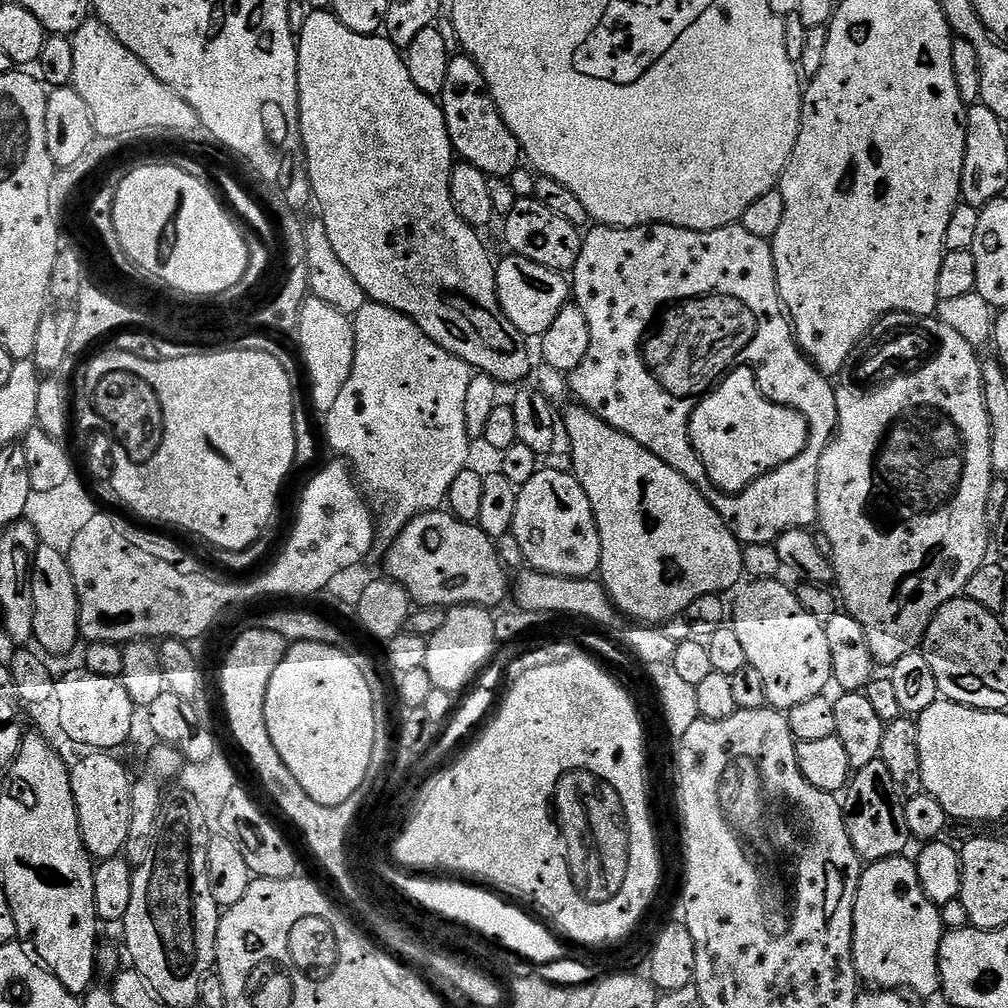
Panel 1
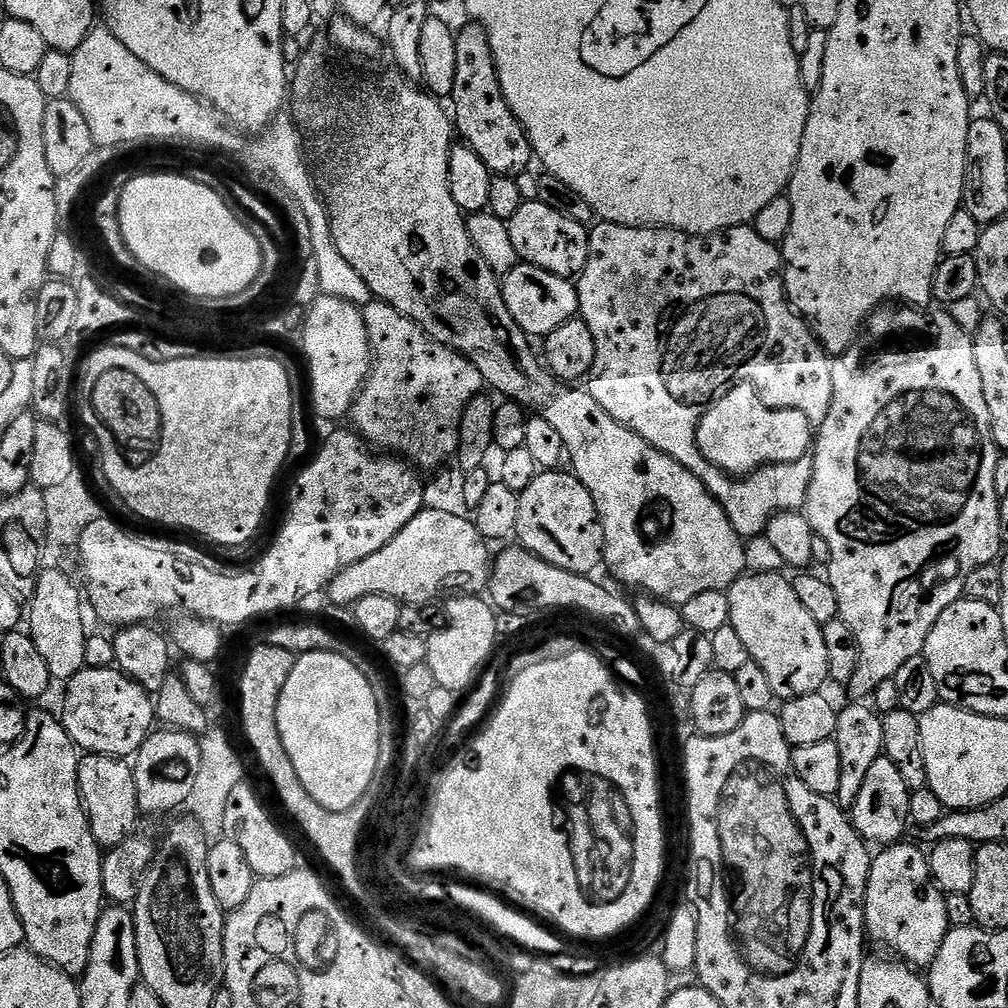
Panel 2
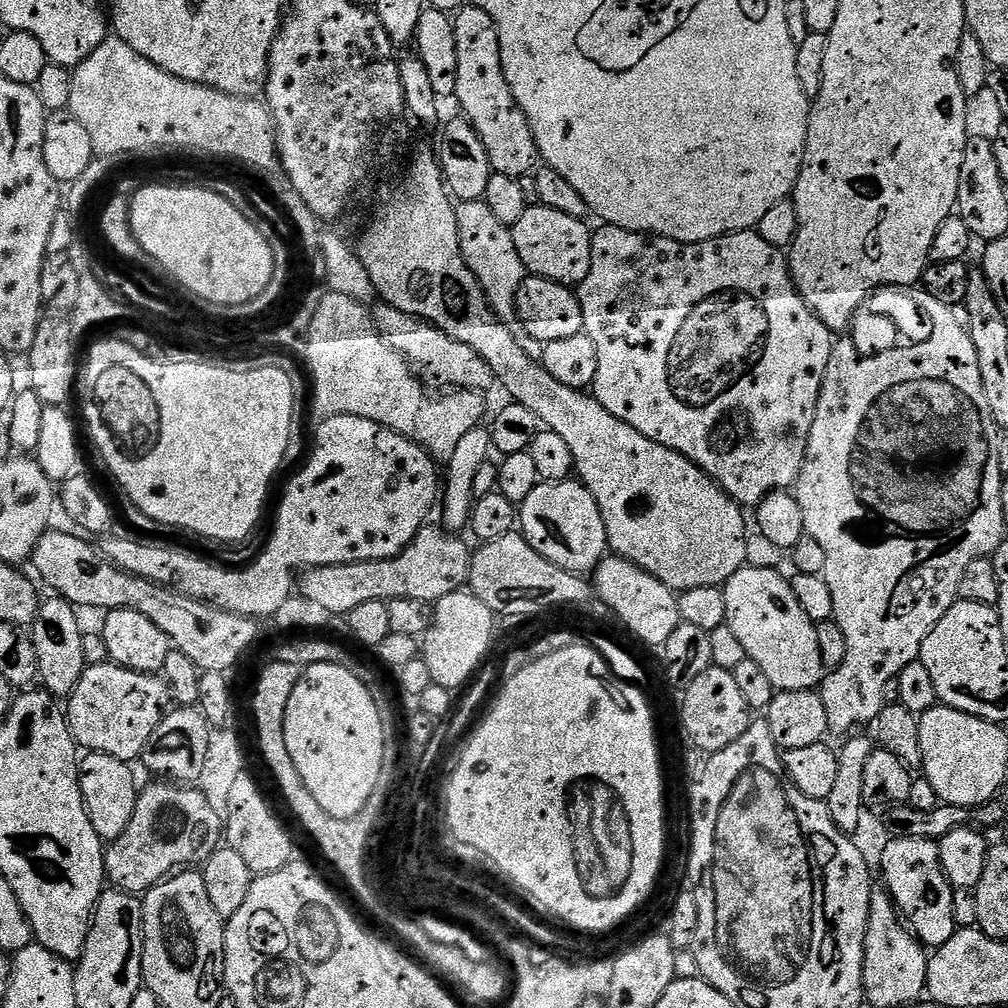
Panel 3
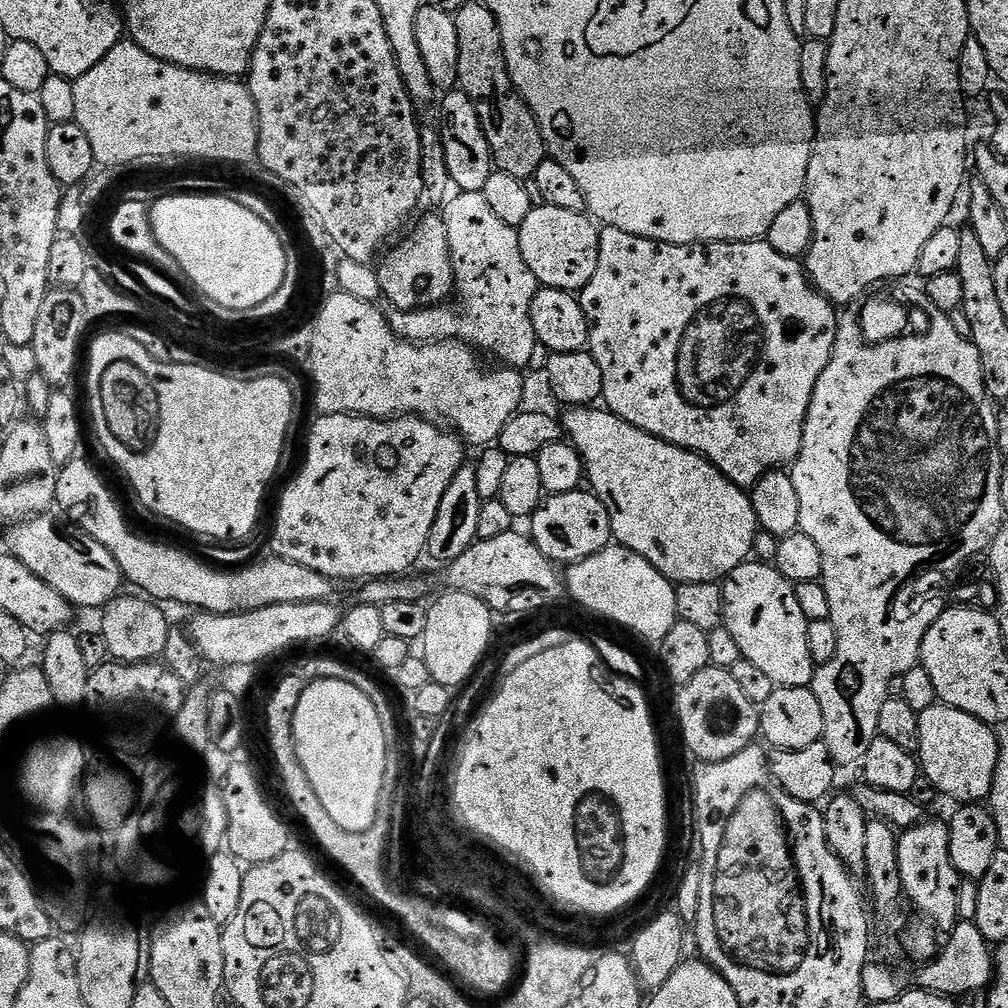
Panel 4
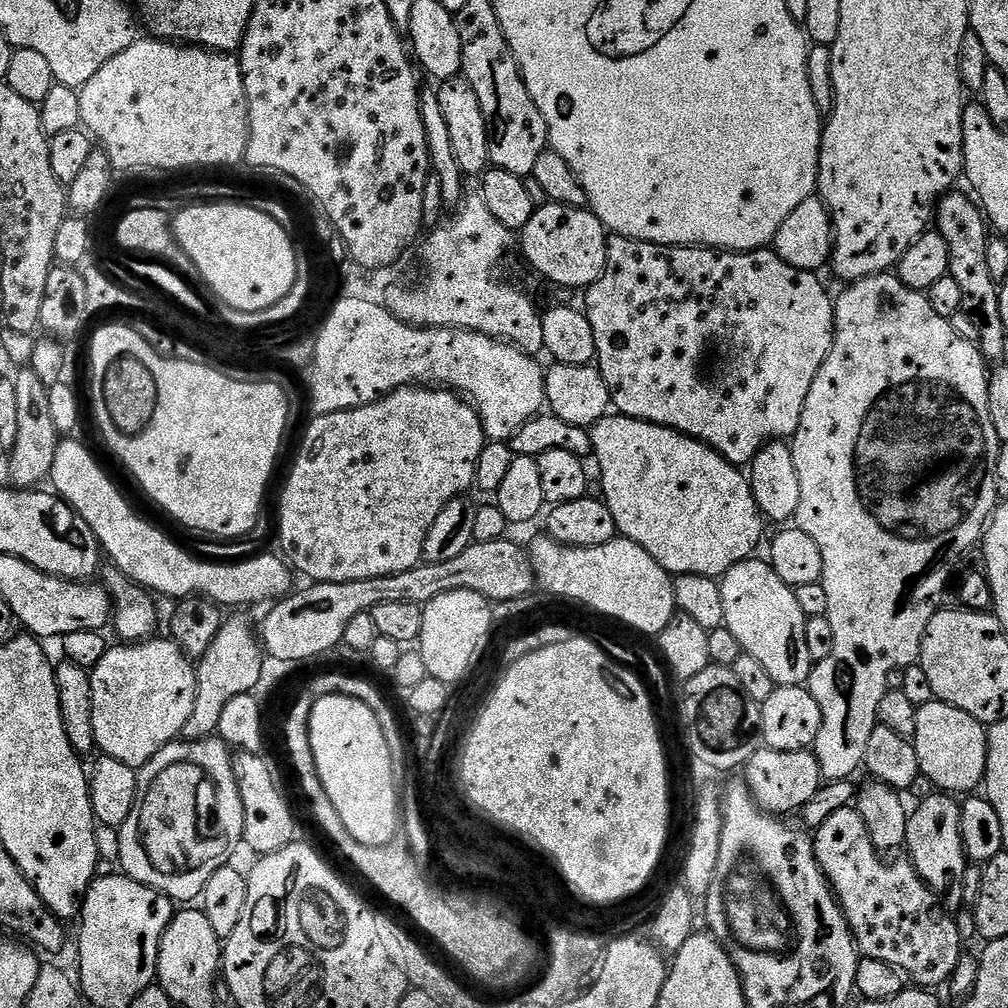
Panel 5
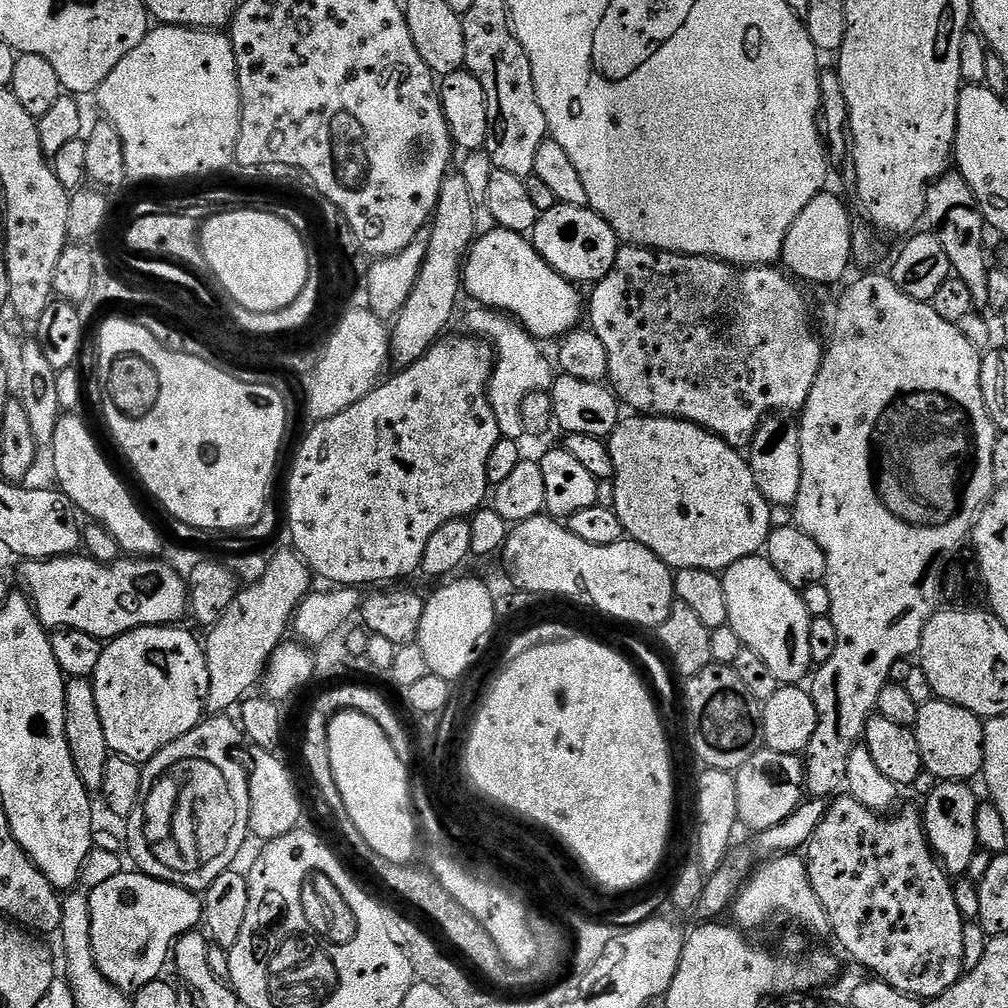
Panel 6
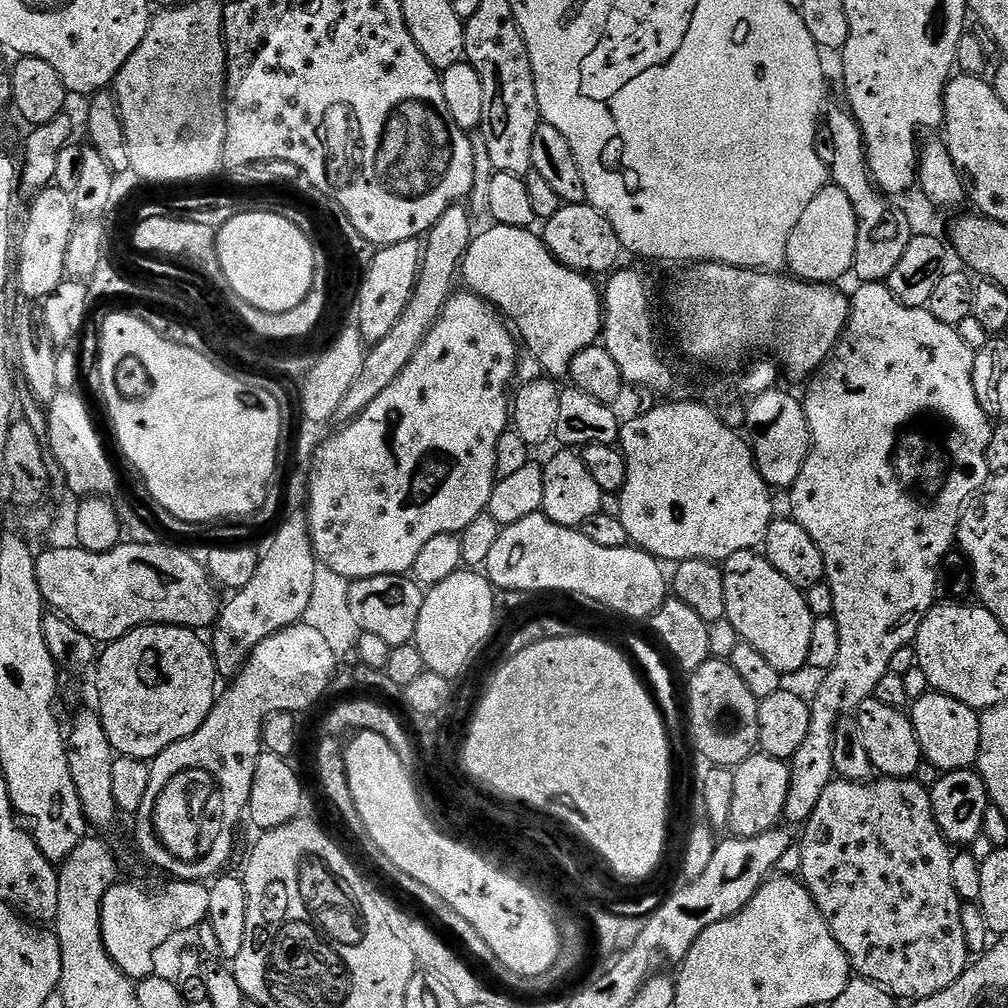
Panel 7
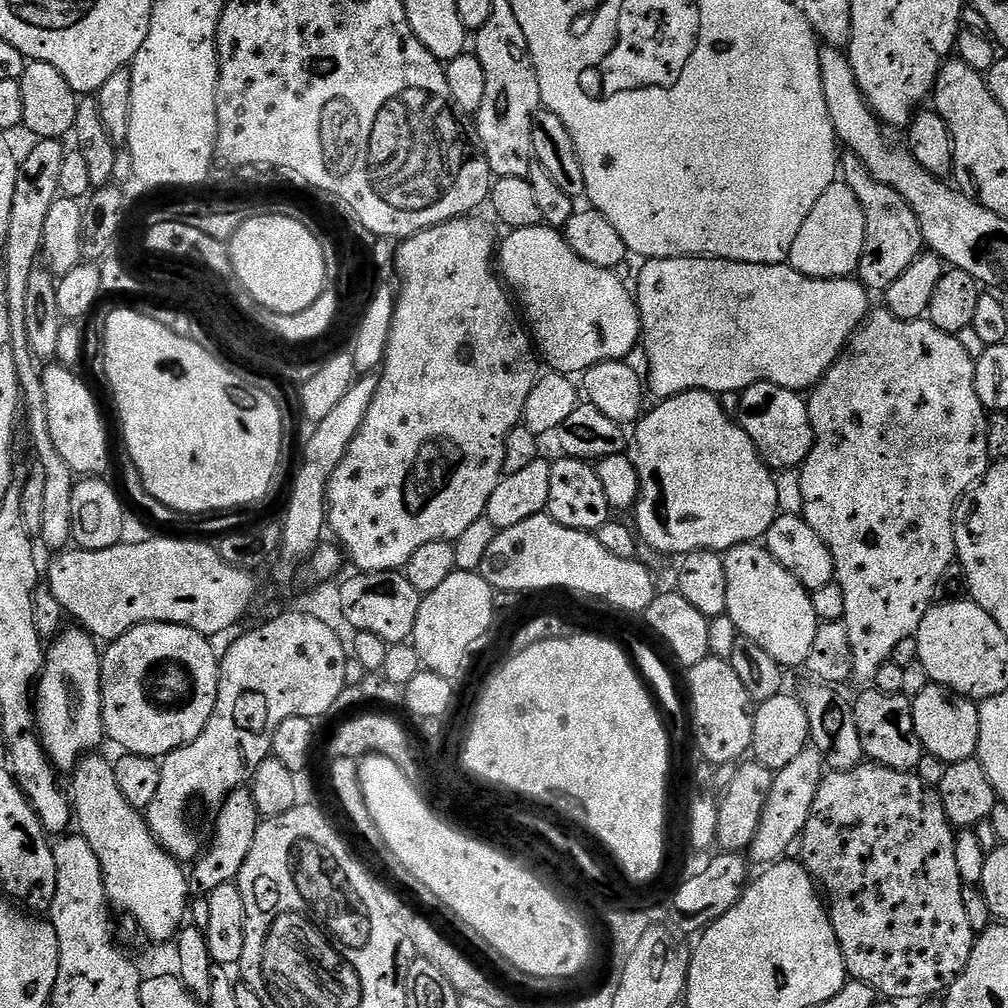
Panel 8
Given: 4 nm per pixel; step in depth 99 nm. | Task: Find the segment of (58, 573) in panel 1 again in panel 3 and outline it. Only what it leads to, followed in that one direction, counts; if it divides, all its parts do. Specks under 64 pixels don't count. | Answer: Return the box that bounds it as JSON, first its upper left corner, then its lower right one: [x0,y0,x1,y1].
[30,598,86,698]

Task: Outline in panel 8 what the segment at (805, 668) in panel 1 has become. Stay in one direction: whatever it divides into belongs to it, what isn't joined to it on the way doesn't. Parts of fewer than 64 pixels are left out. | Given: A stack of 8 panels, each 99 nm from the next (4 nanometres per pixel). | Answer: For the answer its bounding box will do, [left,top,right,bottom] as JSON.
[723,543,818,669]

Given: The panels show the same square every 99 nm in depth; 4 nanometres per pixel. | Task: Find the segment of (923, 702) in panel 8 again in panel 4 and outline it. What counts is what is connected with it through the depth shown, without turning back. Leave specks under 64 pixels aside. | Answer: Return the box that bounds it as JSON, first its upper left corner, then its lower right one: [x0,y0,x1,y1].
[918,702,1000,806]

